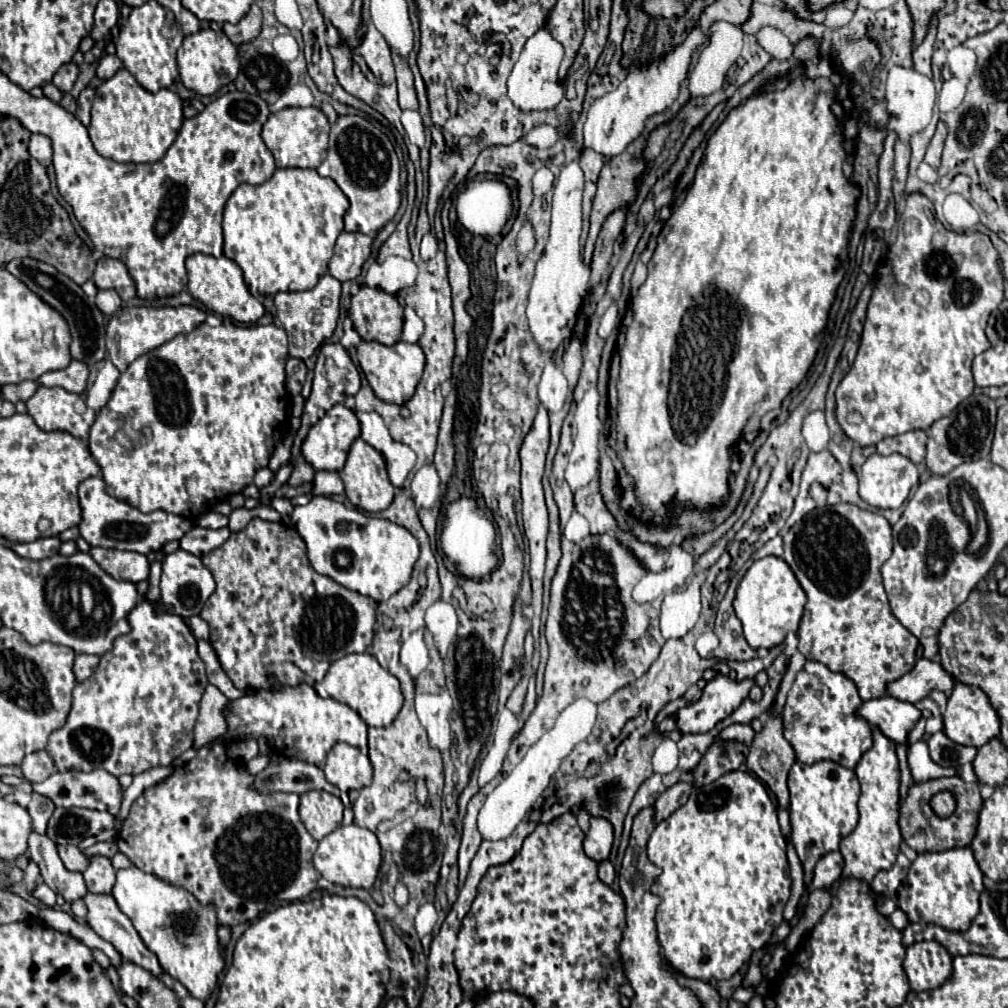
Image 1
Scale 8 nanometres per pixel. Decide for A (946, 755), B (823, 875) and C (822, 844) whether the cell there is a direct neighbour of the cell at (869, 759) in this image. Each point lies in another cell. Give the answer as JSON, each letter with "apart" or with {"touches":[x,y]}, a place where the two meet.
{"A":"apart","B":{"touches":[843,863]},"C":{"touches":[857,808]}}

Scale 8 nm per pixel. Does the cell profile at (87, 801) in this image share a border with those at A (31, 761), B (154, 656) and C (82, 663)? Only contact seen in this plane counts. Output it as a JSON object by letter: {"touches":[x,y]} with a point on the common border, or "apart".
{"A":{"touches":[45,779]},"B":{"touches":[88,771]},"C":"apart"}

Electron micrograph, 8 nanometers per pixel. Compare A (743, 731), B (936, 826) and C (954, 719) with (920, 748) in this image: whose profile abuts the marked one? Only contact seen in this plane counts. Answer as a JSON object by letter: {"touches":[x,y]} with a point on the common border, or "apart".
{"A":"apart","B":{"touches":[934,778]},"C":"apart"}

